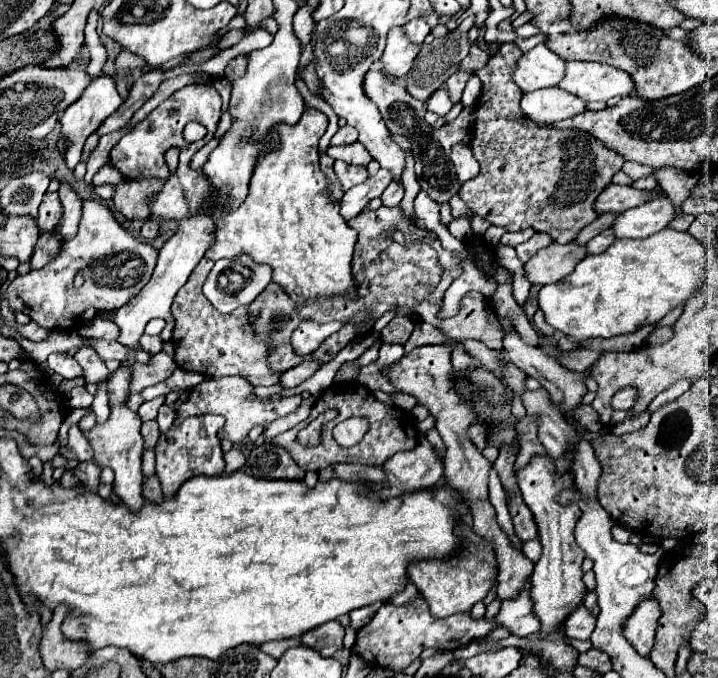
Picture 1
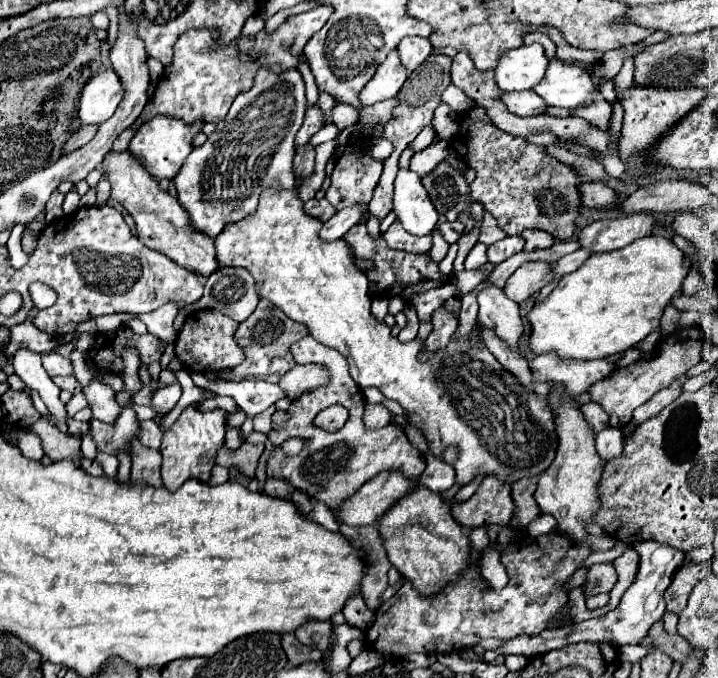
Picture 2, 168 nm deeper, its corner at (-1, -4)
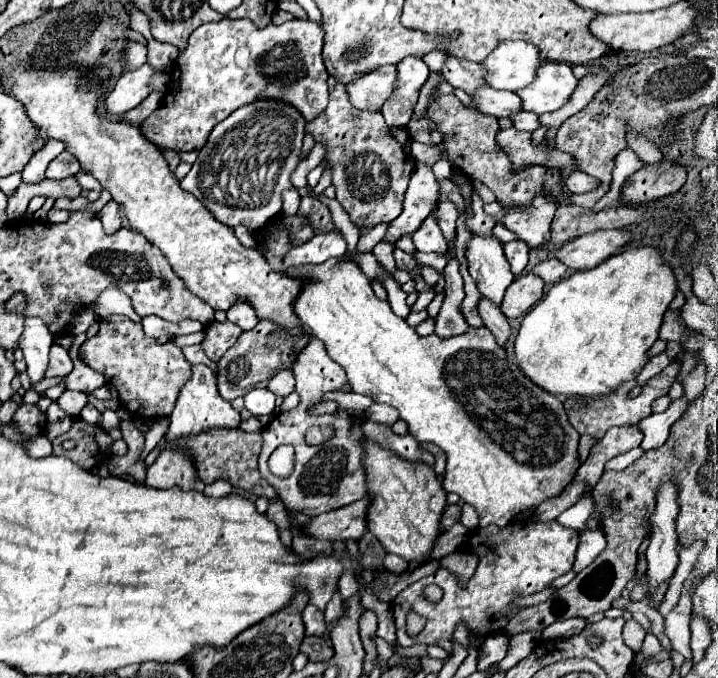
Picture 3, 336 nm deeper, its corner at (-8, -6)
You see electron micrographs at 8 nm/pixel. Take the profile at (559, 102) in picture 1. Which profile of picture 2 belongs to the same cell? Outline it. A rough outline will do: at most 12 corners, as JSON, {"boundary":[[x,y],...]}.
{"boundary":[[528,90],[502,94],[506,110],[536,116],[544,102]]}

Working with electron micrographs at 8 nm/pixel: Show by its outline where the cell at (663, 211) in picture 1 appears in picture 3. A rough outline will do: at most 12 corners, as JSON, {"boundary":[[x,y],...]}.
{"boundary":[[599,230],[567,242],[555,256],[571,270],[595,268],[631,240]]}

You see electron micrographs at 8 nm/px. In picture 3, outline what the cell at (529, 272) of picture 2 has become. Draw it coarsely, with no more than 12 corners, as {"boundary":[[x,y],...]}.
{"boundary":[[531,272],[515,278],[501,304],[507,318],[523,316],[543,298],[545,282]]}

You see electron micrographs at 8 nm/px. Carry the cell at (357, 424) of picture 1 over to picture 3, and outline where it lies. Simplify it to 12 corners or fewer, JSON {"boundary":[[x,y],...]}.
{"boundary":[[373,404],[365,416],[393,426],[399,414],[391,406]]}

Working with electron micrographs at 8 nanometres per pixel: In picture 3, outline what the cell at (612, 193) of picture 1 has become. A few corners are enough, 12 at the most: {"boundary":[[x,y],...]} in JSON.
{"boundary":[[575,170],[565,186],[573,194],[599,188],[599,180]]}

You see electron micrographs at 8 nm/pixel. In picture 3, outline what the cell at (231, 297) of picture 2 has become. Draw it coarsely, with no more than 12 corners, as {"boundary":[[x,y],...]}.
{"boundary":[[237,300],[227,310],[227,320],[243,330],[257,324],[247,300]]}

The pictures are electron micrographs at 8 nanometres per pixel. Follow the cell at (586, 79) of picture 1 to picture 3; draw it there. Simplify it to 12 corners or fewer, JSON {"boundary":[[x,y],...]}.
{"boundary":[[543,62],[517,94],[523,110],[559,110],[577,88],[569,64]]}

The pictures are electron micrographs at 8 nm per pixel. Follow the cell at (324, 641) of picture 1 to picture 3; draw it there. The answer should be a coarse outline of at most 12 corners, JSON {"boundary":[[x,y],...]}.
{"boundary":[[311,604],[303,610],[303,624],[309,636],[323,636],[327,624],[323,612]]}

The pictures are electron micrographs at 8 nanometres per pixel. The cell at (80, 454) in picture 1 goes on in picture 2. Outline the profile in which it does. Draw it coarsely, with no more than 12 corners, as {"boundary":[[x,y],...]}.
{"boundary":[[18,350],[12,366],[26,388],[36,390],[60,422],[66,406],[46,374],[40,354]]}

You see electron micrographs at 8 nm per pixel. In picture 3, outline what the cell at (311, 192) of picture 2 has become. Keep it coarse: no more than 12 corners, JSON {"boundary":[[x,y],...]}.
{"boundary":[[301,198],[299,216],[323,232],[333,230],[329,208],[317,198]]}

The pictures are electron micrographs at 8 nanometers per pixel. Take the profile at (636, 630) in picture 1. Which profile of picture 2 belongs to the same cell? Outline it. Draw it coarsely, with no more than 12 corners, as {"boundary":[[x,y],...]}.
{"boundary":[[636,542],[636,580],[606,616],[488,650],[526,658],[574,642],[640,644],[666,610],[684,552]]}

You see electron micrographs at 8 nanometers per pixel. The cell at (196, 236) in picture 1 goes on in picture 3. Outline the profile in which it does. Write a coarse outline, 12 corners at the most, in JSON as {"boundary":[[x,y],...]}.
{"boundary":[[287,102],[215,126],[181,180],[215,220],[265,226],[305,124]]}

